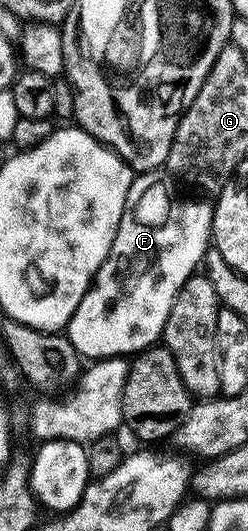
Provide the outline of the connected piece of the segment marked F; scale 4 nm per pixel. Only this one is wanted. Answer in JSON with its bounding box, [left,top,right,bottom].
[67,169,213,359]

